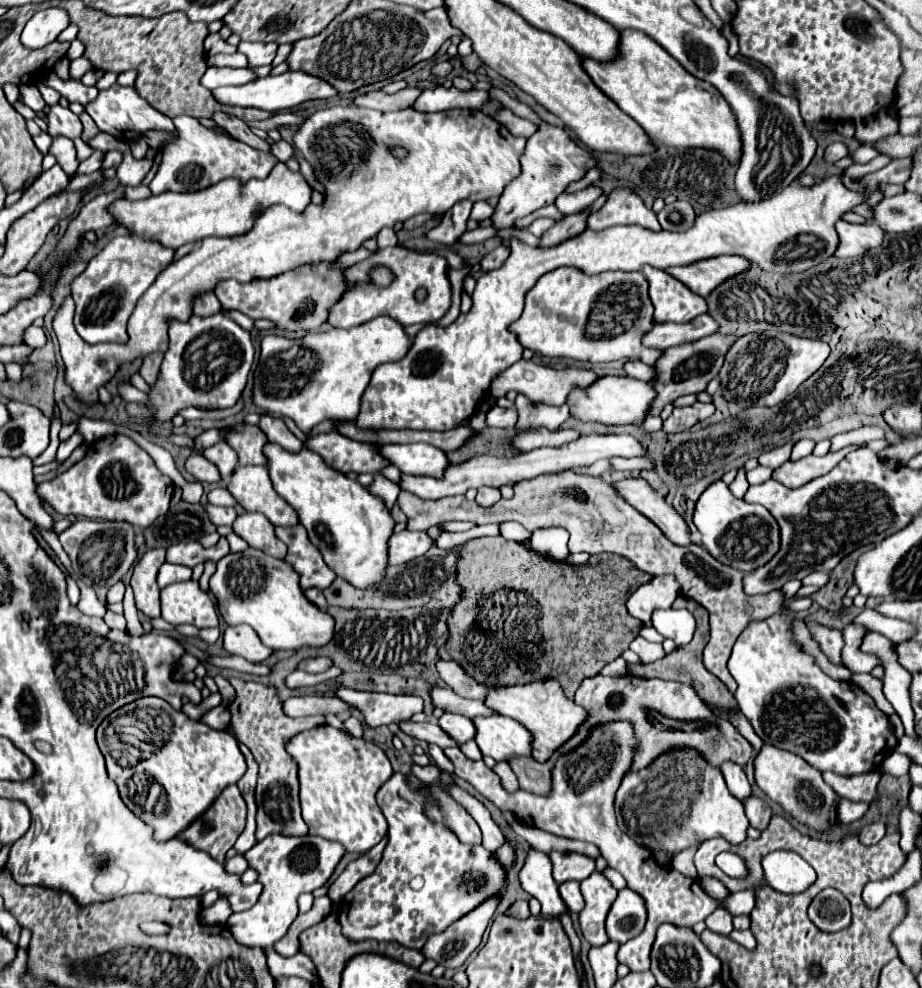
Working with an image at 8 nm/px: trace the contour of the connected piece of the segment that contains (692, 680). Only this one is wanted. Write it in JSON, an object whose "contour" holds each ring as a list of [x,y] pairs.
{"contour":[[[680,595],[680,597],[674,601],[672,607],[684,607],[684,609],[688,609],[688,611],[696,617],[696,631],[694,631],[692,641],[690,641],[686,647],[674,649],[670,655],[666,655],[666,657],[660,659],[660,661],[654,661],[654,663],[648,663],[648,665],[644,665],[644,663],[630,665],[630,663],[628,663],[628,673],[634,675],[634,677],[646,677],[646,679],[658,677],[658,679],[672,679],[672,681],[690,683],[706,703],[716,705],[716,707],[734,709],[734,707],[736,707],[734,695],[732,695],[732,693],[726,689],[726,685],[724,685],[716,675],[712,675],[712,673],[704,667],[704,663],[702,663],[702,651],[704,651],[704,645],[708,643],[708,613],[706,613],[698,603],[694,603],[692,599],[688,599],[688,597],[684,597],[684,595]]]}

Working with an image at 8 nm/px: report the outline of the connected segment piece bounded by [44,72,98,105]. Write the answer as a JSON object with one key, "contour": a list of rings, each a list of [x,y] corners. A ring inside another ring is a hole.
{"contour":[[[54,72],[48,73],[46,76],[46,81],[44,81],[48,87],[52,87],[60,93],[62,97],[65,97],[70,103],[72,101],[78,101],[78,103],[82,103],[82,105],[86,105],[86,103],[90,103],[90,101],[94,101],[96,97],[98,97],[98,89],[96,87],[88,87],[88,85],[84,85],[82,81],[74,81],[74,79],[70,79],[68,81],[63,81],[62,79],[58,79]]]}

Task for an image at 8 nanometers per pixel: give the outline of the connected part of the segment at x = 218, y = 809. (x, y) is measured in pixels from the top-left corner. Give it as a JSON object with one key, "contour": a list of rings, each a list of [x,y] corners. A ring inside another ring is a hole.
{"contour":[[[228,785],[214,801],[214,805],[204,815],[200,815],[188,829],[184,829],[178,835],[178,839],[190,843],[194,849],[206,851],[214,861],[224,863],[224,855],[236,843],[238,835],[244,829],[244,823],[246,823],[246,801],[242,799],[242,793],[238,791],[236,785]]]}

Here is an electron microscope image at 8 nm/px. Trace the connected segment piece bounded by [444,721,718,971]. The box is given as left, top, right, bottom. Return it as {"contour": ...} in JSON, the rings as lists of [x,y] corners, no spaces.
{"contour":[[[618,721],[618,723],[596,725],[592,727],[584,743],[580,743],[574,751],[558,757],[552,769],[552,789],[548,795],[534,795],[522,789],[510,795],[504,791],[498,775],[492,769],[488,769],[484,761],[470,761],[468,757],[464,757],[464,753],[458,747],[444,749],[446,757],[456,767],[456,775],[468,781],[486,799],[490,799],[502,813],[510,811],[516,815],[520,823],[544,829],[552,835],[594,843],[600,849],[602,857],[608,861],[608,865],[624,875],[628,887],[638,895],[642,895],[648,909],[648,921],[644,931],[636,939],[620,945],[618,961],[628,965],[632,971],[646,971],[650,969],[650,949],[658,925],[674,923],[674,925],[692,927],[694,923],[704,921],[716,909],[718,903],[700,889],[700,883],[696,879],[684,877],[680,871],[674,871],[670,867],[660,869],[650,849],[644,849],[640,843],[636,843],[618,827],[618,819],[614,811],[614,795],[624,775],[630,771],[634,751],[638,751],[638,739],[630,723]]]}

